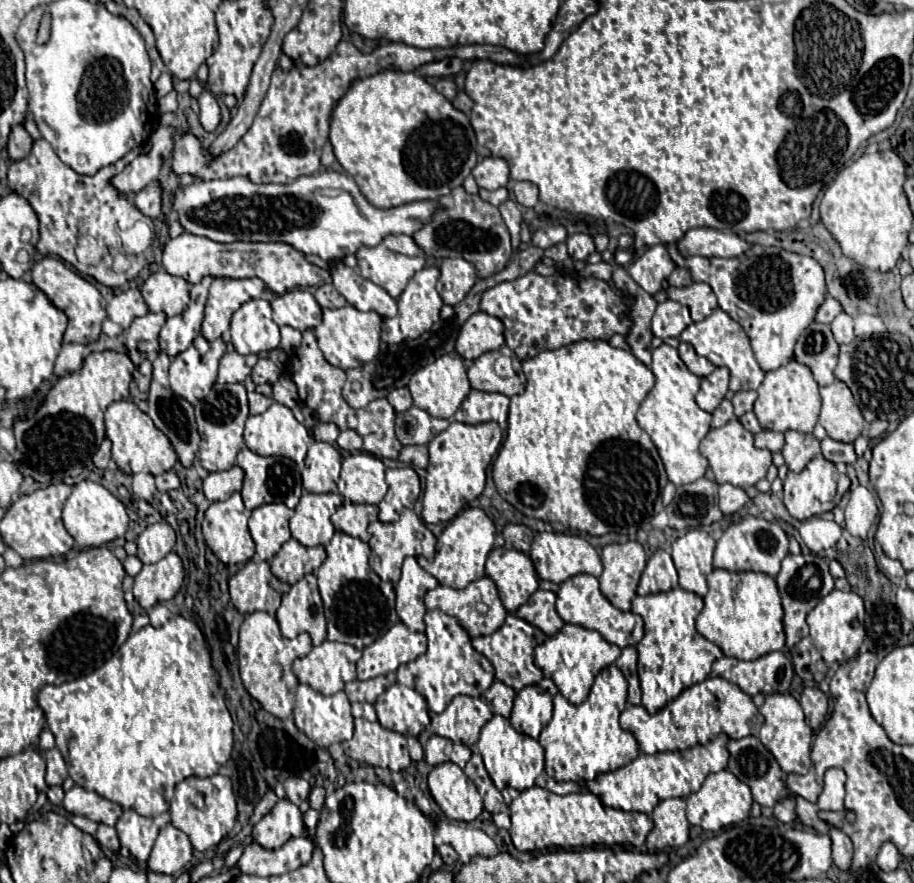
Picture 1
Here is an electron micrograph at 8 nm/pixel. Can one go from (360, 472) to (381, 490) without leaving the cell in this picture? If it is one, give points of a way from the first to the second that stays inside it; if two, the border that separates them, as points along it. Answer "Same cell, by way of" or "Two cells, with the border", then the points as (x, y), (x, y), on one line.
Same cell, by way of (382, 485)

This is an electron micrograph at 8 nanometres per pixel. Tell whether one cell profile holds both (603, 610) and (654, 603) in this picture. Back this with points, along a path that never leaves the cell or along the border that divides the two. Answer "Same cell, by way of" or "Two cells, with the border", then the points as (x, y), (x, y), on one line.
Two cells, with the border (630, 611), (634, 612), (635, 614), (638, 614), (643, 619), (644, 622), (644, 636), (643, 639), (639, 642), (639, 644), (637, 644), (636, 646)

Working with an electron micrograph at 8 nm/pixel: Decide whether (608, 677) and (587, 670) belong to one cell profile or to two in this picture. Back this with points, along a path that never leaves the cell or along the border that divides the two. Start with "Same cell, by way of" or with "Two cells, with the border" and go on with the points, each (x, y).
Two cells, with the border (559, 693), (571, 704), (582, 704), (584, 701), (587, 701), (588, 693), (591, 692), (597, 674), (603, 668), (607, 668), (607, 666), (615, 663)

